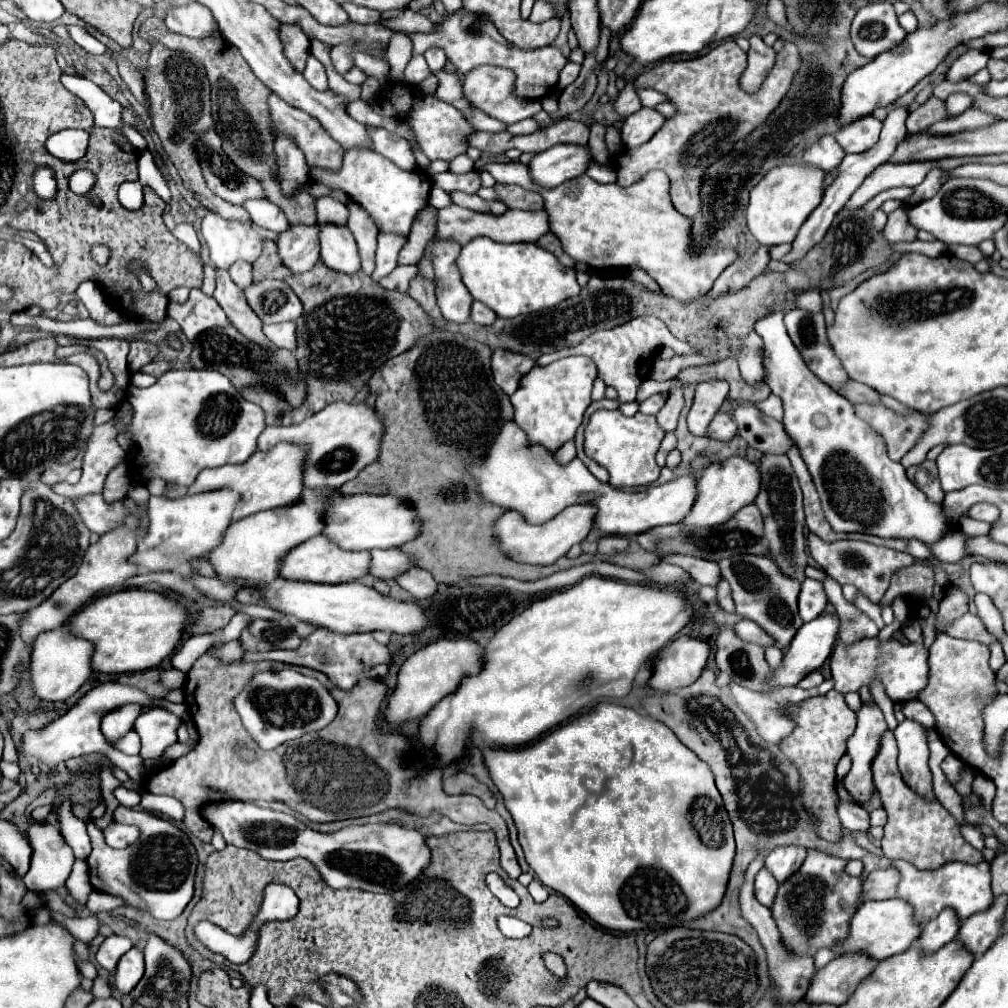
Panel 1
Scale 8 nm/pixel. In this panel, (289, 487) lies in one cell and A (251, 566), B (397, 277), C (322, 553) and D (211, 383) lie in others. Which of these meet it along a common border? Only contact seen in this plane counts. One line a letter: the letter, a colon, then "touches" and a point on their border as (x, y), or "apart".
A: touches (271, 509)
B: apart
C: apart
D: touches (218, 466)

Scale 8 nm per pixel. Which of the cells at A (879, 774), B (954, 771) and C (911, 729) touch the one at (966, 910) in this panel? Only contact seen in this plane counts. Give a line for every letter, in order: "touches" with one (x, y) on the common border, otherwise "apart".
A: touches (937, 867)
B: apart
C: apart

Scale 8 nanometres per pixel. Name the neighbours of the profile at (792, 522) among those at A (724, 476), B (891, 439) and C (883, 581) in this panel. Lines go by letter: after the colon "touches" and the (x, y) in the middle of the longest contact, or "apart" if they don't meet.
A: touches (759, 482)
B: apart
C: touches (806, 545)

